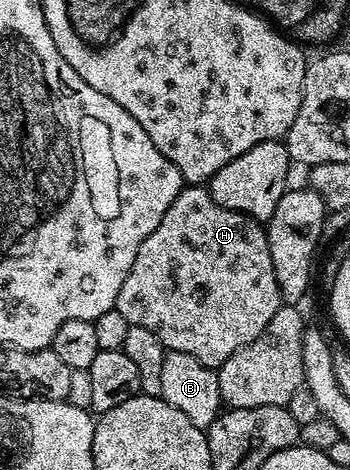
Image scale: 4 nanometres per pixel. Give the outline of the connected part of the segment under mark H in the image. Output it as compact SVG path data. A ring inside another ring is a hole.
M186 184L179 191L175 203L171 203L171 207L167 207L167 215L163 215L163 219L159 219L159 227L155 227L155 231L151 231L151 235L147 235L147 239L143 239L143 243L139 243L139 251L135 251L135 263L131 263L131 271L127 271L127 279L123 279L123 287L119 287L116 309L119 311L119 315L123 315L123 319L127 319L129 326L147 327L147 331L151 331L151 335L158 337L166 350L191 355L195 359L199 359L199 363L203 363L208 369L216 371L227 359L231 359L231 355L235 355L235 351L239 351L247 343L254 341L263 332L267 323L271 323L275 311L281 309L282 304L279 283L275 279L275 267L271 263L269 234L266 226L239 211L219 207L219 203L215 203L215 199L211 199L208 188Z

